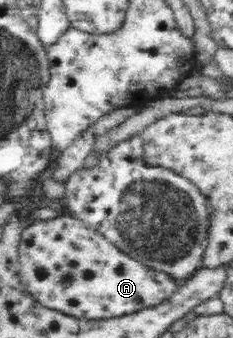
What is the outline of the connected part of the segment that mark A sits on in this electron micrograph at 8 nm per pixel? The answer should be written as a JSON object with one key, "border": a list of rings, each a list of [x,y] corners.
{"border":[[[73,215],[27,220],[20,237],[19,262],[21,282],[32,298],[44,307],[77,318],[101,320],[134,313],[158,305],[177,289],[176,281],[169,273],[130,257],[105,234],[88,228],[85,221]]]}

